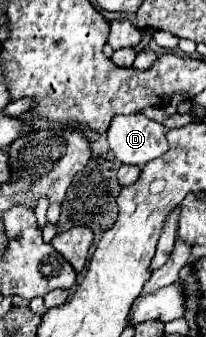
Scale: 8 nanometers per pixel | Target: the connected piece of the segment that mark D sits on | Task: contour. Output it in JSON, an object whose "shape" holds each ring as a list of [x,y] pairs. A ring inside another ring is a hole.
{"shape":[[[144,114],[116,116],[108,128],[108,144],[122,164],[140,168],[170,148],[164,126]]]}

